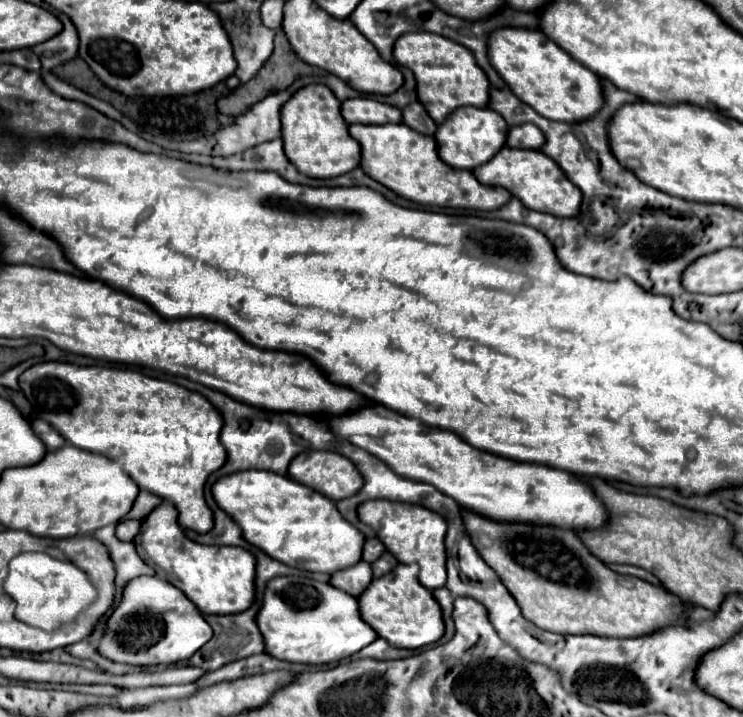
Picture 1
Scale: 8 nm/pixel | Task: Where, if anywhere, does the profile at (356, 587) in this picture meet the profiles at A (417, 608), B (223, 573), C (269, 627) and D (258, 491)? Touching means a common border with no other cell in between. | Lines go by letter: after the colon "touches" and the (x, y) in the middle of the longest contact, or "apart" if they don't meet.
A: touches (367, 587)
B: apart
C: touches (342, 589)
D: touches (345, 567)

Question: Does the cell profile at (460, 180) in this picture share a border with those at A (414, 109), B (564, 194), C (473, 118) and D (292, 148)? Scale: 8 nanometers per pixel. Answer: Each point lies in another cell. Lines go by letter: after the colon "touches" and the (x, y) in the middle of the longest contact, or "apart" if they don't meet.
A: touches (416, 130)
B: touches (492, 185)
C: touches (444, 161)
D: touches (357, 142)

